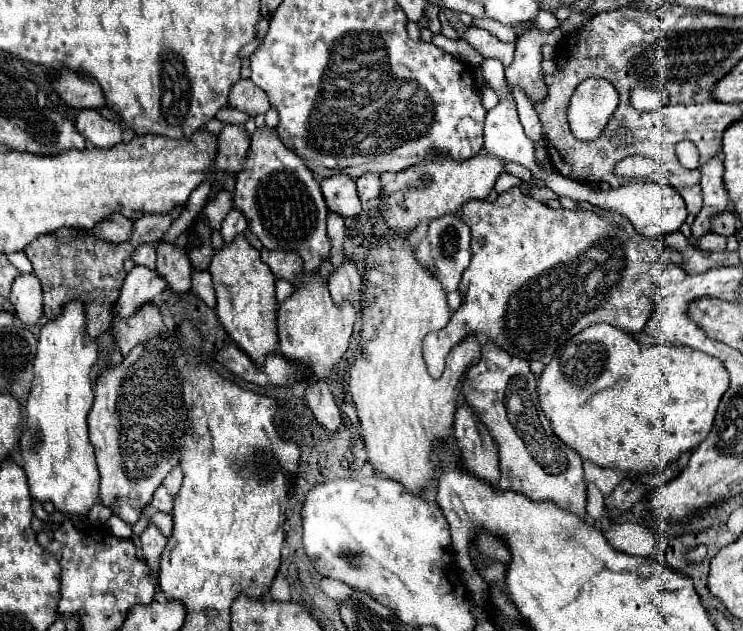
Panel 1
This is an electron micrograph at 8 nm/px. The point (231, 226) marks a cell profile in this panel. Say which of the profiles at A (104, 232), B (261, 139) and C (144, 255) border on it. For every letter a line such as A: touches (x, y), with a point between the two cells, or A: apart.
A: apart
B: touches (243, 215)
C: apart

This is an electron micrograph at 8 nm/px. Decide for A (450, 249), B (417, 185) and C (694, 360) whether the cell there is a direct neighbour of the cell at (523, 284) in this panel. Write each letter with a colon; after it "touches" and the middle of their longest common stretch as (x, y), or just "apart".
A: touches (470, 247)
B: touches (470, 200)
C: touches (591, 325)

